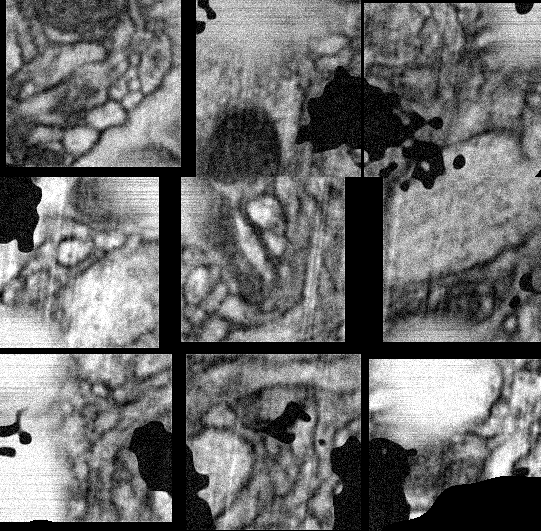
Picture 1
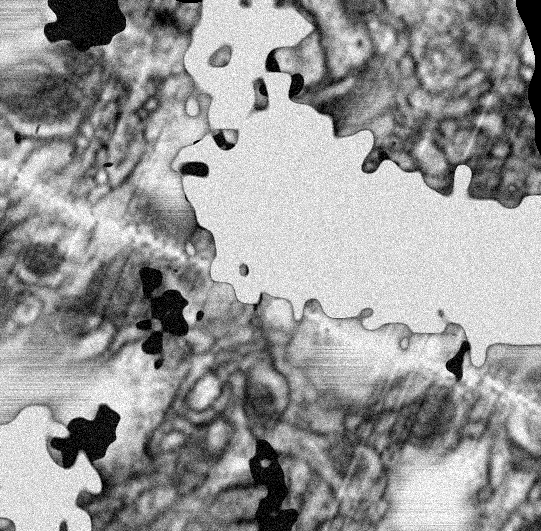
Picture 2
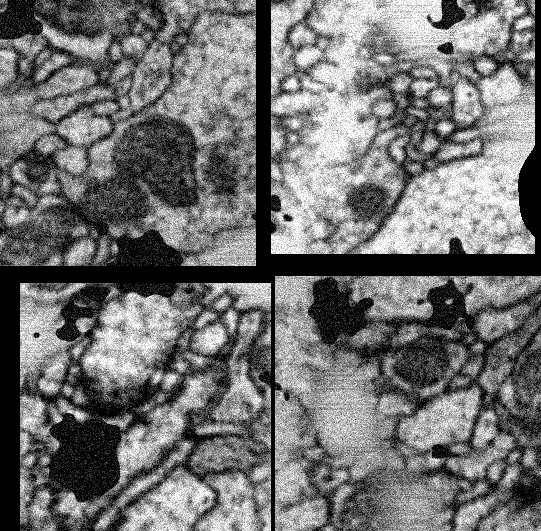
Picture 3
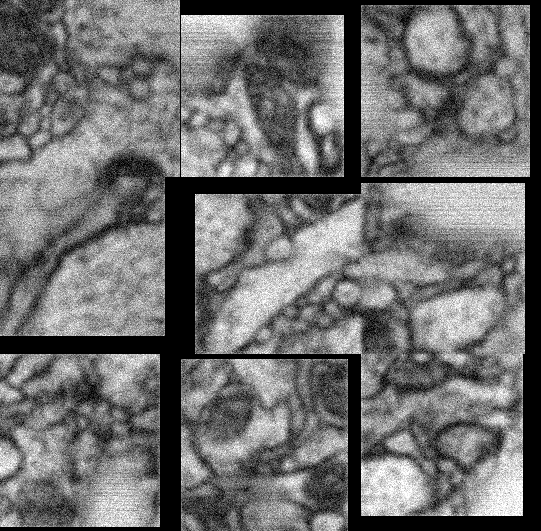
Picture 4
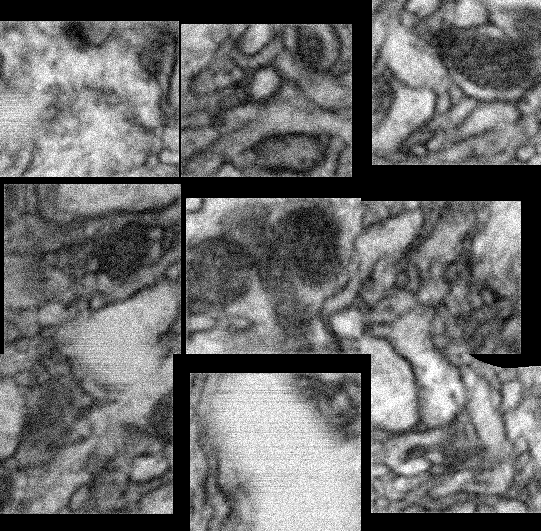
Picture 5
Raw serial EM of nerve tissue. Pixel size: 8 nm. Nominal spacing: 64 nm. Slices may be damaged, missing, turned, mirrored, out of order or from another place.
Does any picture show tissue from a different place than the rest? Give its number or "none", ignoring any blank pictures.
none

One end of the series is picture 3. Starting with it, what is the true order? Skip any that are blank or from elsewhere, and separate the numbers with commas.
3, 2, 5, 1, 4

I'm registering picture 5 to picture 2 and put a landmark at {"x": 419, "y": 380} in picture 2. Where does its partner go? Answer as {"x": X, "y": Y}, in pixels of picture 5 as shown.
{"x": 120, "y": 216}

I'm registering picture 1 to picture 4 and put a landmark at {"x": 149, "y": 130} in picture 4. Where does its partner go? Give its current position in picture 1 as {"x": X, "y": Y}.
{"x": 247, "y": 78}

